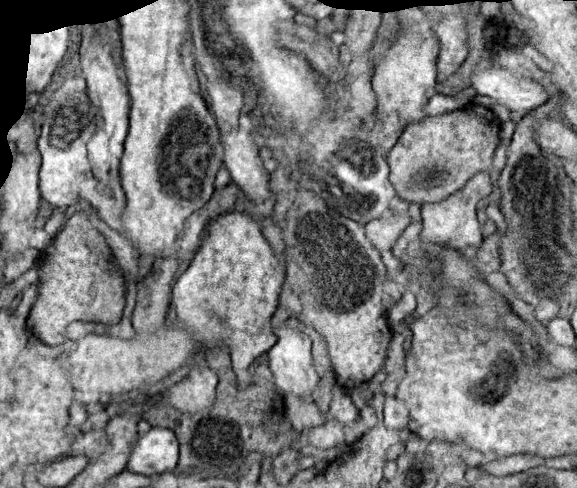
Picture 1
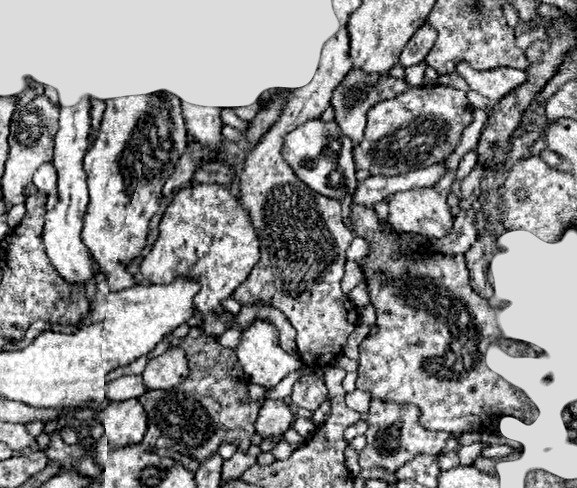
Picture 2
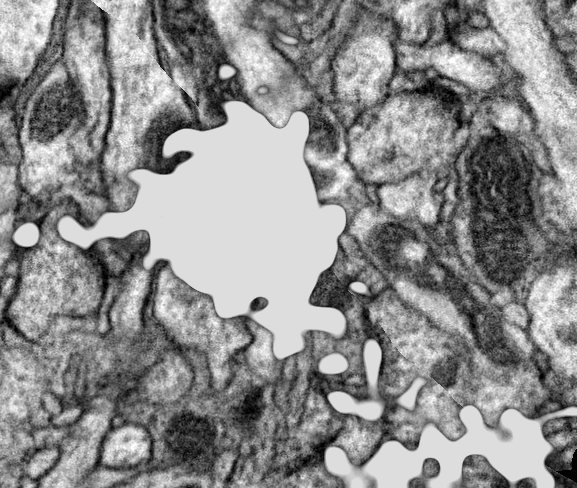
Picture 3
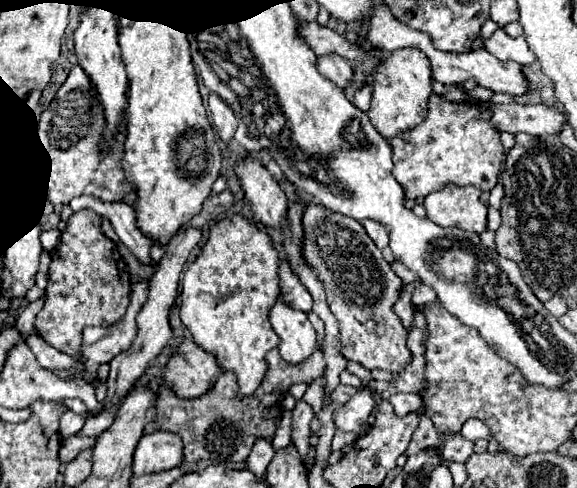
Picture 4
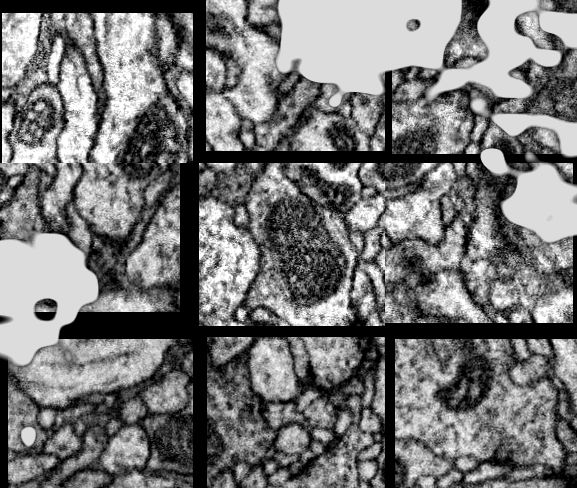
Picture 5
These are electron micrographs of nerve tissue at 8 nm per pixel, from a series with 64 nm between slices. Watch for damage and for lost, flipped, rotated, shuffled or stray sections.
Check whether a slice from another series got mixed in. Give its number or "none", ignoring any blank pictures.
none

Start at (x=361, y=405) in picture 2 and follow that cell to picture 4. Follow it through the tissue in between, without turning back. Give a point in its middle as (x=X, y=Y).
(x=403, y=404)

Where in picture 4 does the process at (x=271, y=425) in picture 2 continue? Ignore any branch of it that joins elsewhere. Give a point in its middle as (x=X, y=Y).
(x=355, y=414)

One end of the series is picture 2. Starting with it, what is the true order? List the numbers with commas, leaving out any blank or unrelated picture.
2, 5, 1, 3, 4

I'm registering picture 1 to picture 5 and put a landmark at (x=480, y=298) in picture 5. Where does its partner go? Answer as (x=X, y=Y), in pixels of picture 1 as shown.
(x=519, y=308)

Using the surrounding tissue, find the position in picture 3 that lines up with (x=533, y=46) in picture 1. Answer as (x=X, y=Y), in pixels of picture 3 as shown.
(x=494, y=29)

